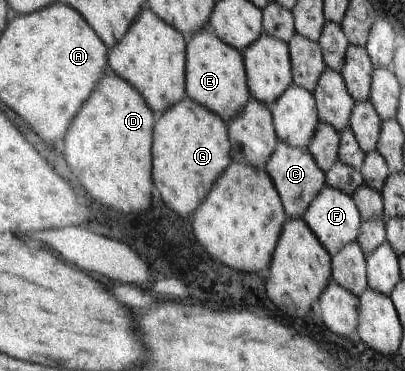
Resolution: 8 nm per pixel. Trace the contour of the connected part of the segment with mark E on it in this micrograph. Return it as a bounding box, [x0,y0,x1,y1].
[187,28,252,124]

